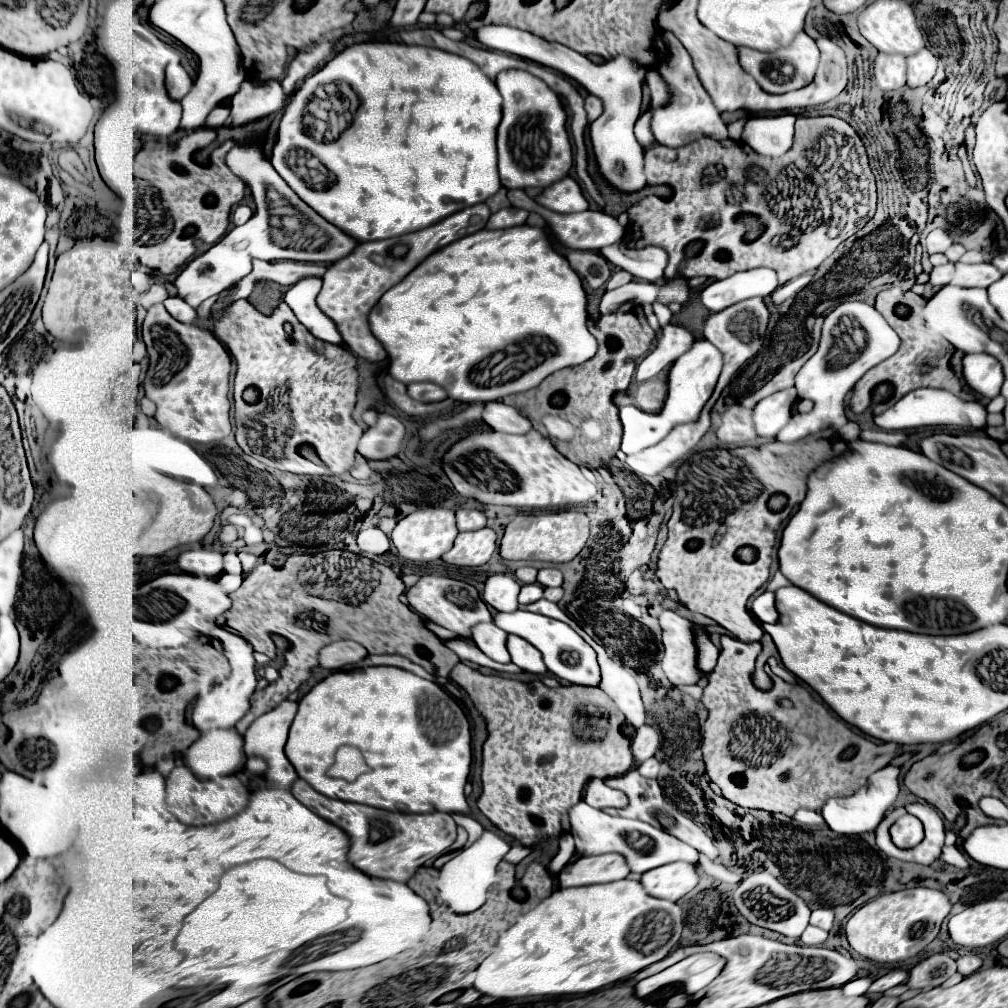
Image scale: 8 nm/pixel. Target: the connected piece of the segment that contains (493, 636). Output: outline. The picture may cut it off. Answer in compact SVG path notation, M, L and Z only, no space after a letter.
M486 622L486 624L476 624L472 628L472 640L474 644L492 660L508 664L510 662L510 654L506 648L506 632L502 632L498 626L494 626L494 622Z

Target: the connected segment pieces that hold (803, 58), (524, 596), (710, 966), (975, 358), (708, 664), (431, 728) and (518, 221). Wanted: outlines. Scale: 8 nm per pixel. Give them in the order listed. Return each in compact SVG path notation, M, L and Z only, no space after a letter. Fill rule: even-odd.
M800 32L794 38L794 42L786 48L778 48L774 52L758 52L758 50L750 50L750 48L738 48L738 56L740 56L740 66L760 84L762 90L766 90L770 94L784 94L790 90L804 88L812 82L812 78L816 74L820 50L806 32Z
M528 584L528 586L522 586L522 590L520 590L520 604L532 604L532 602L536 602L536 600L540 600L542 598L542 586L540 584Z
M714 952L692 954L680 960L676 966L670 966L650 978L640 980L636 984L636 996L646 998L668 984L680 984L686 994L696 994L724 970L724 964L726 960Z
M968 354L962 360L962 376L966 384L984 398L996 398L1002 386L1002 366L988 354Z
M694 629L694 634L698 648L696 668L700 668L700 676L708 676L716 666L719 650L704 632Z
M370 666L362 670L334 672L322 682L318 682L300 702L298 714L292 722L286 756L296 768L298 776L306 780L314 790L328 798L338 798L346 802L358 802L374 808L398 812L462 812L470 814L470 804L464 796L464 786L468 782L472 764L470 746L470 724L466 714L438 684L424 680L408 670L392 666ZM340 746L356 746L368 764L376 764L368 774L362 774L354 782L336 780L328 776L328 768L334 764L336 750Z
M502 208L500 212L492 214L486 228L490 230L500 230L500 228L514 228L514 226L522 226L526 224L528 212L520 210L520 208Z

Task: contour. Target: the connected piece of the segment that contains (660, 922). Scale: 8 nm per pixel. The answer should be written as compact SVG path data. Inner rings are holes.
M630 878L594 886L558 888L534 910L522 914L518 922L498 938L492 954L474 970L472 986L499 1001L546 994L588 994L662 960L678 944L684 918L678 904L646 894L642 884Z

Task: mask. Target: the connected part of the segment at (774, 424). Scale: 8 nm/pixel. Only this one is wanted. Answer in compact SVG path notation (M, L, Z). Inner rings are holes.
M786 388L760 400L752 410L756 434L760 438L774 440L776 434L788 424L794 402L796 402L796 388Z

